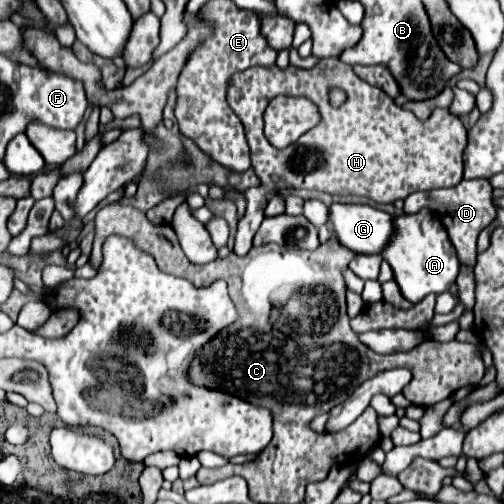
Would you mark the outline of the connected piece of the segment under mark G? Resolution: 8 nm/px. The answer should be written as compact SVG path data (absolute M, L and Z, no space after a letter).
M332 204L330 220L338 240L358 254L382 254L394 238L394 216L374 206Z

